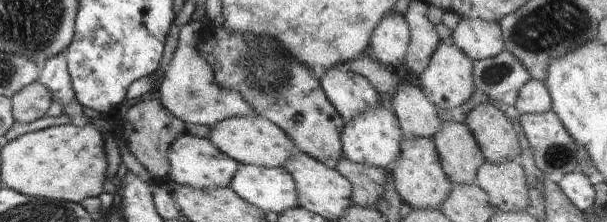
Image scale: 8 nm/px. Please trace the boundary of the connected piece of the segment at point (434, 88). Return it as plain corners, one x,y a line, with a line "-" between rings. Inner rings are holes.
442,45
436,49
431,57
427,69
420,74
420,88
427,99
436,105
438,110
446,111
447,108
458,107
473,95
476,87
473,83
473,62
455,45

